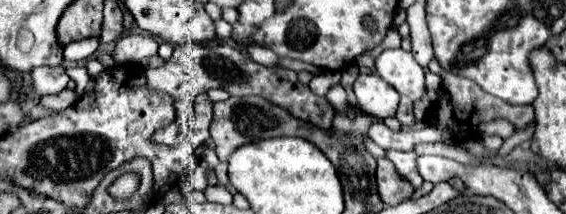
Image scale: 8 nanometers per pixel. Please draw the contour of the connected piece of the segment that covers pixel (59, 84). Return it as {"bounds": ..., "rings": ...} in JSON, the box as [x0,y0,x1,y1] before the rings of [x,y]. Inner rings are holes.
{"bounds":[30,66,70,96],"rings":[[[40,66],[40,68],[34,68],[30,76],[32,76],[32,90],[38,96],[62,92],[70,80],[62,66],[56,66],[56,68]]]}

